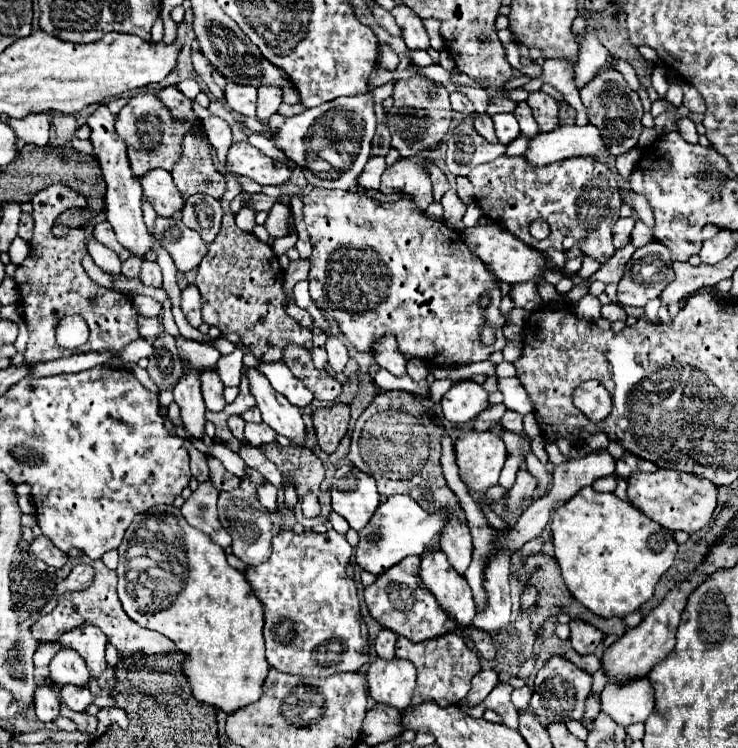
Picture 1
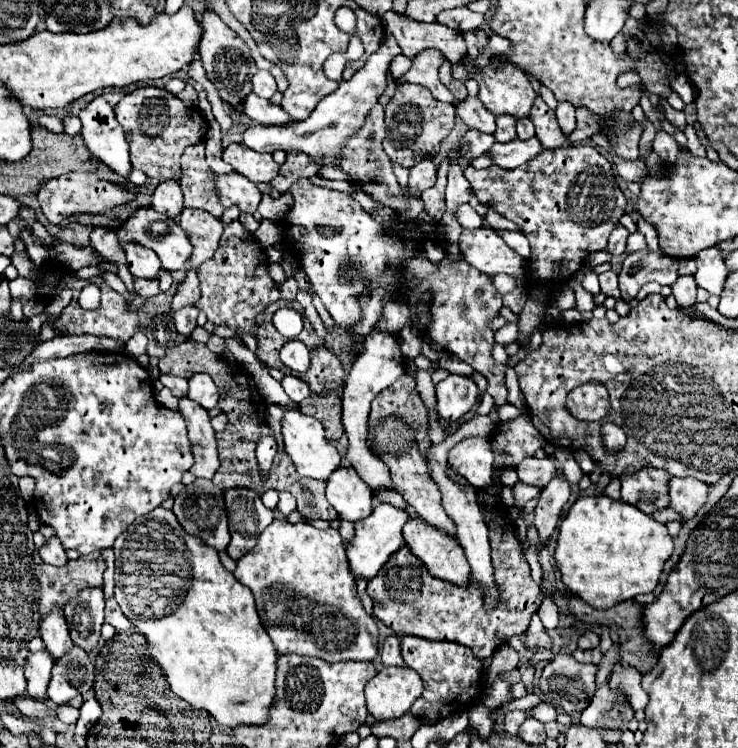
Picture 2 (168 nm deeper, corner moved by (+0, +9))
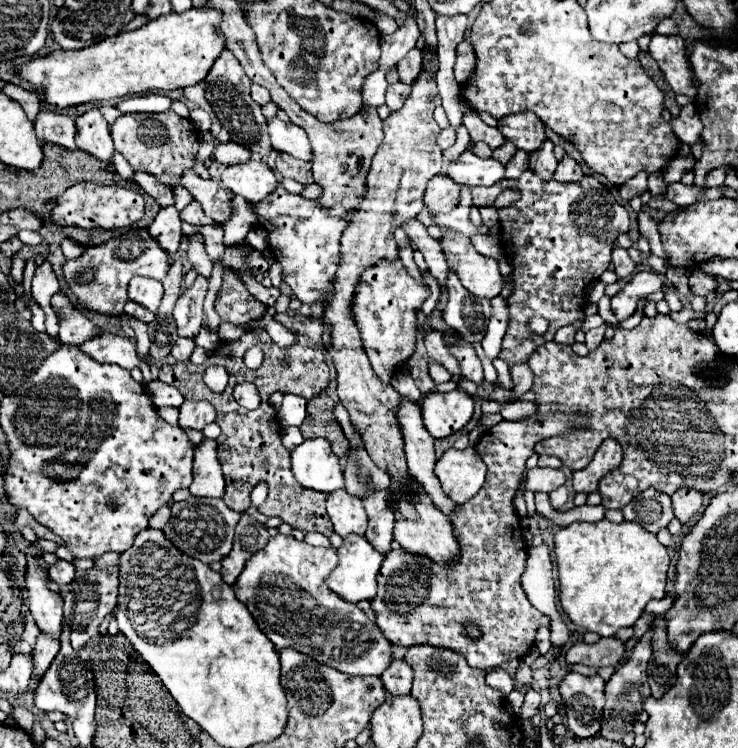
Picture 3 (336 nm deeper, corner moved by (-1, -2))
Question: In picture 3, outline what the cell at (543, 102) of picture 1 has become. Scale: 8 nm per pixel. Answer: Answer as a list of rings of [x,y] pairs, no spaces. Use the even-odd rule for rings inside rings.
[[[546,140],[540,150],[536,150],[536,152],[530,154],[528,170],[536,172],[542,180],[550,180],[552,174],[554,174],[554,170],[556,170],[556,166],[558,166],[552,148],[554,148],[554,144],[550,140]]]

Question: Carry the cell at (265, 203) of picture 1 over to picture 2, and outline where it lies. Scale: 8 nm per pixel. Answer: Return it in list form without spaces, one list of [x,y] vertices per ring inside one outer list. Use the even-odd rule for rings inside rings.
[[[239,173],[231,175],[215,175],[217,191],[221,195],[223,207],[239,207],[243,213],[255,213],[255,209],[261,203],[263,193],[257,189],[253,181],[247,181],[247,177]]]

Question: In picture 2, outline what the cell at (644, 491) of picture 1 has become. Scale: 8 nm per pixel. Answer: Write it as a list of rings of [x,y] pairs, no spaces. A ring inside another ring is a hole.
[[[671,477],[669,479],[669,509],[677,511],[683,521],[689,521],[705,505],[709,485],[693,477]]]

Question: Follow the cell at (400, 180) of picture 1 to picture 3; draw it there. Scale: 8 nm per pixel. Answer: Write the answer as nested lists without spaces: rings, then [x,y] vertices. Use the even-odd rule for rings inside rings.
[[[434,176],[428,182],[426,194],[424,194],[424,204],[428,210],[434,212],[450,212],[458,206],[460,202],[460,186],[454,184],[446,176]]]

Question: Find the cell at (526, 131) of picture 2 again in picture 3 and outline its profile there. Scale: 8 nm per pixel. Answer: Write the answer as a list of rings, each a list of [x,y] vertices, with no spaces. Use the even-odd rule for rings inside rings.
[[[518,150],[516,154],[514,154],[514,158],[506,164],[506,172],[504,172],[504,178],[518,178],[518,176],[522,176],[522,172],[528,168],[528,154],[526,152],[522,152],[522,150]]]

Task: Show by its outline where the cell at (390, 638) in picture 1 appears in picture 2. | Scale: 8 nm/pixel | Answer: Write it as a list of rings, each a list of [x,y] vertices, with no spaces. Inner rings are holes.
[[[389,635],[389,637],[383,641],[381,659],[383,659],[383,665],[403,665],[403,657],[401,657],[399,637],[397,637],[397,635]]]

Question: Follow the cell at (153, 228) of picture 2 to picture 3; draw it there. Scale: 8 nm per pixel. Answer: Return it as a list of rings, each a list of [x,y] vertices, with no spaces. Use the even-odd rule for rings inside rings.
[[[130,230],[124,236],[112,238],[98,246],[86,246],[82,256],[76,260],[66,260],[62,264],[62,278],[70,288],[70,294],[80,302],[76,304],[82,310],[90,310],[104,316],[120,316],[128,300],[128,282],[132,276],[144,276],[154,280],[164,280],[168,274],[170,260],[168,254],[156,244],[146,230]]]

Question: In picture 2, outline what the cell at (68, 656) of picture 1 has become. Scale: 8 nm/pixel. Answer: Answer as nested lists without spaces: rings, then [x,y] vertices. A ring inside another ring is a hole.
[[[53,609],[43,621],[41,621],[41,637],[45,641],[47,651],[51,653],[51,657],[57,661],[59,657],[63,657],[63,653],[69,653],[69,649],[73,647],[73,641],[69,637],[69,627],[65,623],[65,617],[59,609]]]

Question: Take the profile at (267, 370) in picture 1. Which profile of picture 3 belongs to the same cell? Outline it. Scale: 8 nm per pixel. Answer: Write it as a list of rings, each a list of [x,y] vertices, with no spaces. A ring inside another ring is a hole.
[[[284,394],[284,402],[278,410],[278,420],[282,428],[300,426],[306,416],[306,400],[296,394]]]

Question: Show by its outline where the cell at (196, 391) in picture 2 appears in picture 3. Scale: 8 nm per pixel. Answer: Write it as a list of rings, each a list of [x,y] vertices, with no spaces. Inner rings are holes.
[[[186,400],[180,406],[180,416],[178,416],[178,426],[180,428],[192,428],[192,430],[202,430],[206,424],[214,422],[216,412],[210,402],[206,400]]]

